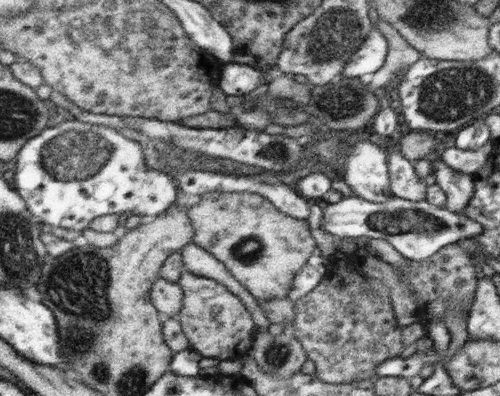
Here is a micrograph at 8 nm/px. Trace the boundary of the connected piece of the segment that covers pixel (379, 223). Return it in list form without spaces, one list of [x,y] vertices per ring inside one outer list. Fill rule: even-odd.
[[[354,195],[347,198],[331,198],[328,206],[323,209],[321,228],[336,239],[358,238],[358,236],[382,238],[387,240],[404,259],[410,261],[431,260],[433,255],[443,247],[458,243],[460,239],[482,235],[484,231],[480,222],[470,220],[445,207],[434,206],[426,199],[412,202],[394,196],[388,202],[378,204]]]

